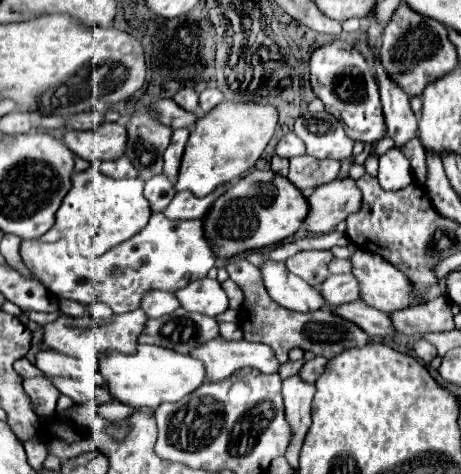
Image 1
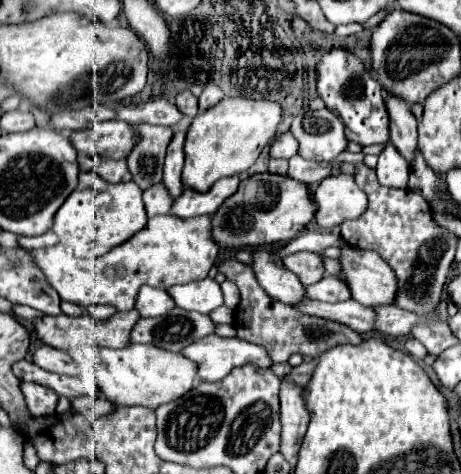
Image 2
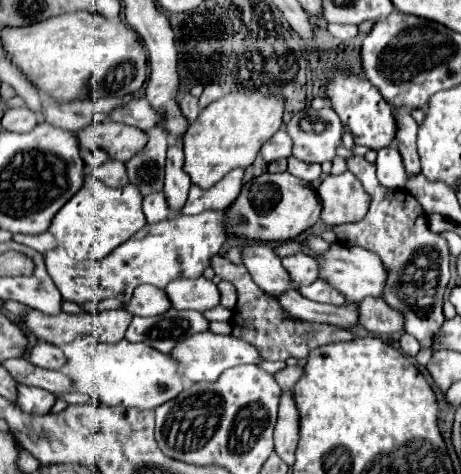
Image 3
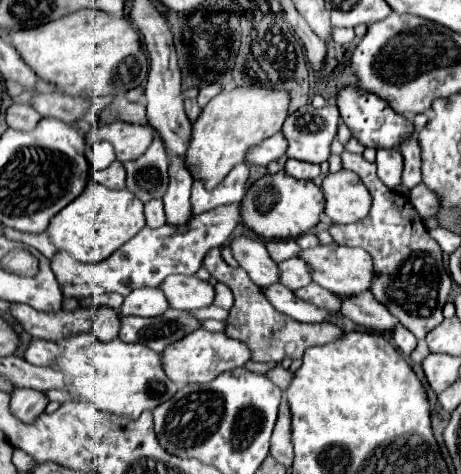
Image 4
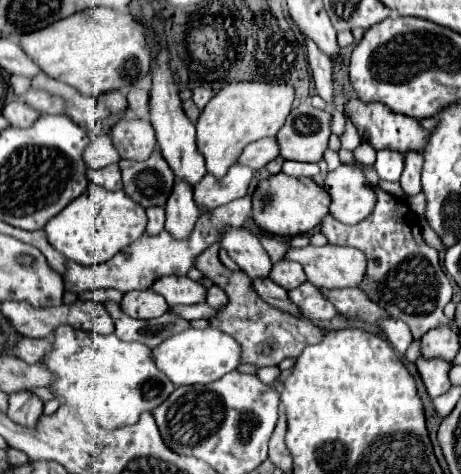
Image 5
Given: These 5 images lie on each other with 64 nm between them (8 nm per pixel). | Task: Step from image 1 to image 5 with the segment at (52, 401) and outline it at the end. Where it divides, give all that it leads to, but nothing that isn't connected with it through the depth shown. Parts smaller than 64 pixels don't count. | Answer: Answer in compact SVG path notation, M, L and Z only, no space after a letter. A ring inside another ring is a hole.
M14 392L10 394L10 406L8 406L8 418L14 420L20 426L34 428L42 416L44 402L32 394L32 392Z

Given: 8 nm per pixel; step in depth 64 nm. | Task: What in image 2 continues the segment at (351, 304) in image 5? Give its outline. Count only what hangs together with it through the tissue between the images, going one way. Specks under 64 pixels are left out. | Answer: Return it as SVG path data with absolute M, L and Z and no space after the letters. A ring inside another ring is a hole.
M388 306L388 308L374 308L376 312L376 332L378 334L392 334L392 336L400 336L400 334L410 334L412 324L418 322L418 316L414 312L396 308L396 306Z

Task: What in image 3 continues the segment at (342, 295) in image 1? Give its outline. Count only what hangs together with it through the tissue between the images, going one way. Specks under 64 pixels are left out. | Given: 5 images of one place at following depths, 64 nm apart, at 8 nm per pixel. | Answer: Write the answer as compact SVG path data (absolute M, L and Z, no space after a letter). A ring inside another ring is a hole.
M316 280L314 284L310 284L310 286L306 286L306 288L300 288L300 294L302 294L304 298L308 298L308 300L326 302L326 304L334 304L334 306L340 306L340 304L346 302L344 296L342 296L338 290L334 290L332 286L328 286L328 284L322 282L322 280Z

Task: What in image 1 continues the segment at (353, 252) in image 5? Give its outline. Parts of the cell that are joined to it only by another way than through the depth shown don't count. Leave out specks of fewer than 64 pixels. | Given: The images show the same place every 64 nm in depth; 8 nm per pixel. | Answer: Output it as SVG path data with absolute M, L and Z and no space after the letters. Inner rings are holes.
M358 248L350 256L350 262L352 262L352 274L356 276L356 280L360 284L360 300L362 302L366 302L372 308L384 310L384 312L394 312L394 310L410 306L410 298L414 296L410 280L400 270L396 270L390 262L386 262L382 256Z

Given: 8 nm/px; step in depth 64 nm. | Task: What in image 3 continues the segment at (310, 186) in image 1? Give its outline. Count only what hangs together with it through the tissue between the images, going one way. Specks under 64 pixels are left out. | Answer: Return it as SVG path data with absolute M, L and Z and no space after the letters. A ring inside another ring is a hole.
M288 158L288 172L294 174L296 178L302 178L306 182L312 182L316 178L322 176L322 170L320 170L320 164L308 164L308 162L302 162L298 158Z

